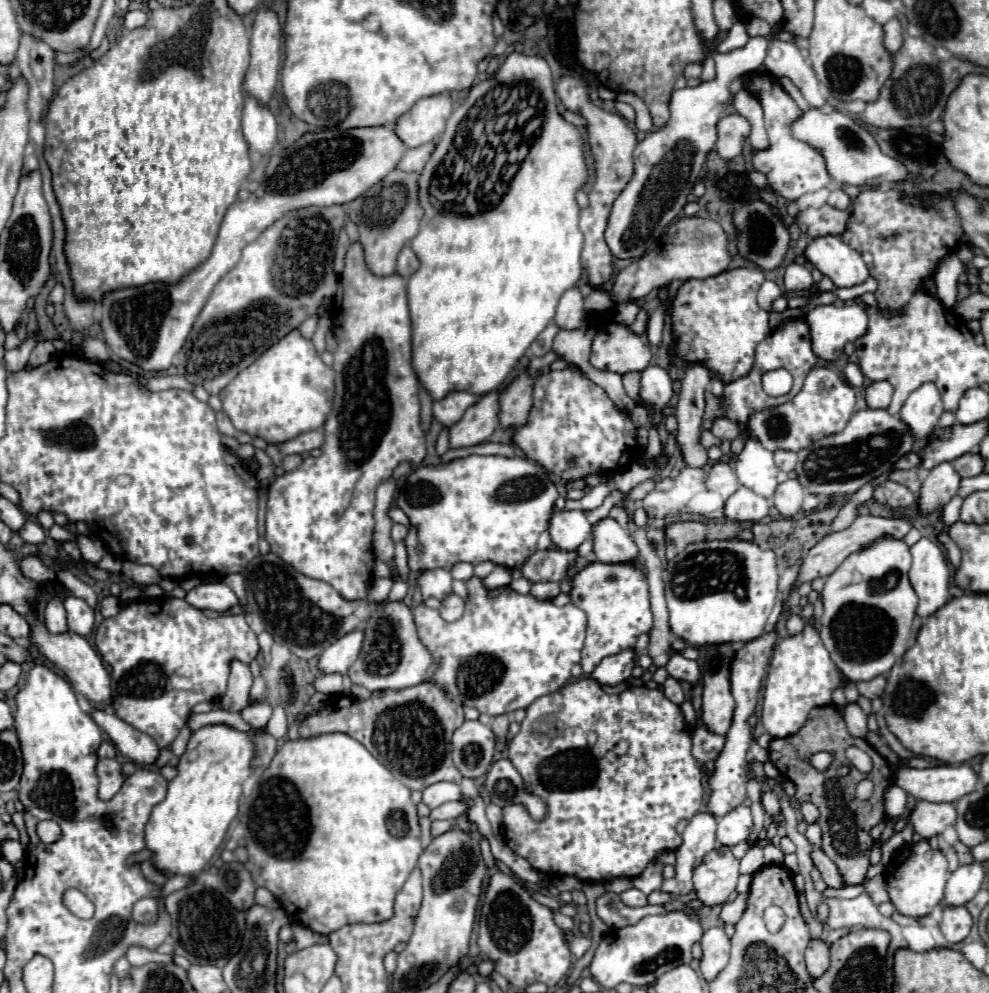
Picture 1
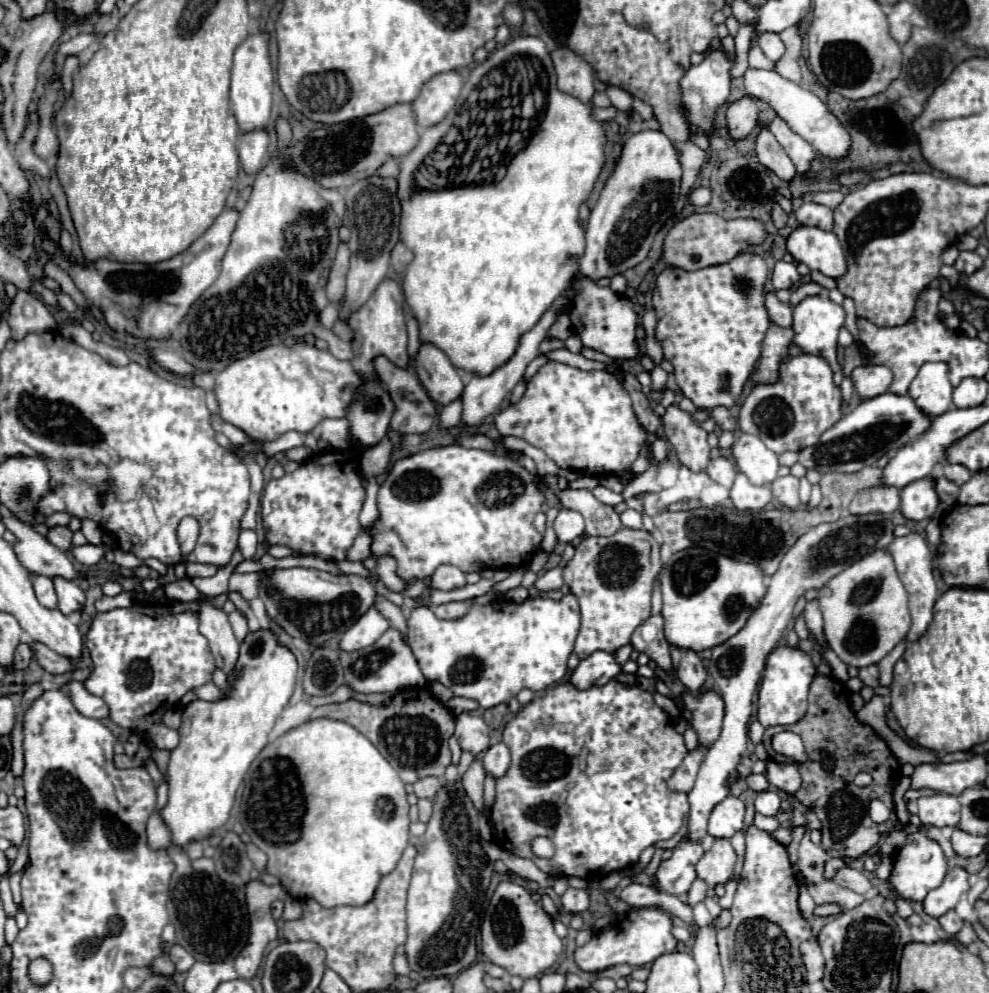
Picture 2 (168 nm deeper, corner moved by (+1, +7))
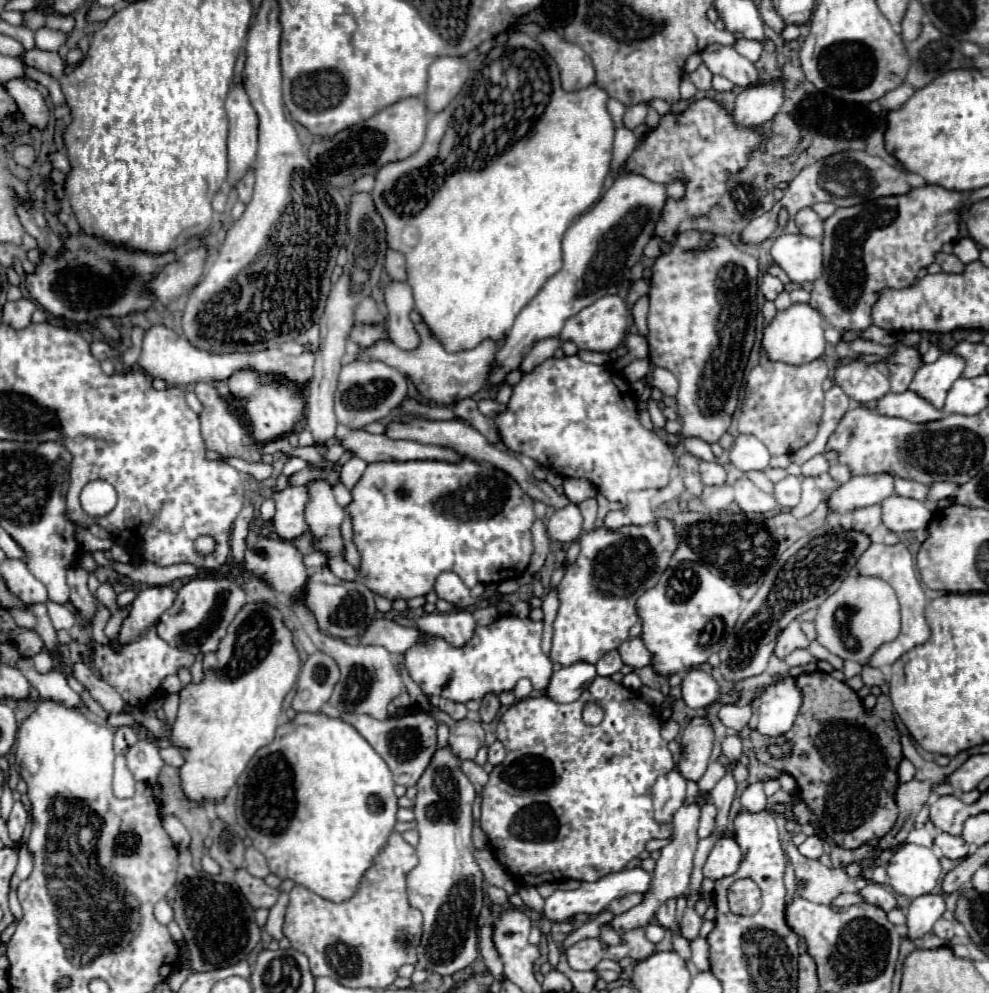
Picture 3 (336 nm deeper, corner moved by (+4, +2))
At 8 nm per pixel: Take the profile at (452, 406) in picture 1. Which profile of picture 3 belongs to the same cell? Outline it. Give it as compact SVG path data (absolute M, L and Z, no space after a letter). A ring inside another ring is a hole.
M402 282L388 284L384 298L388 306L388 332L392 342L402 350L416 350L420 346L420 334L408 318L414 306L410 286Z

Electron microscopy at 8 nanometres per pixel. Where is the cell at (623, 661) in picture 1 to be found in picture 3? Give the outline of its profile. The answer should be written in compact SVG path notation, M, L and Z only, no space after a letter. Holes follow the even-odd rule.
M574 662L572 666L564 666L554 672L546 694L556 702L574 702L580 698L582 688L590 686L592 680L598 676L596 666L590 662Z

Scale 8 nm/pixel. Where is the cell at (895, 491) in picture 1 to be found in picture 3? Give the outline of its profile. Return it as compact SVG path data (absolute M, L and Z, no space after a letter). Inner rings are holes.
M872 504L872 506L866 506L866 508L840 516L840 526L852 528L852 530L862 530L866 534L872 534L880 524L882 524L880 504Z

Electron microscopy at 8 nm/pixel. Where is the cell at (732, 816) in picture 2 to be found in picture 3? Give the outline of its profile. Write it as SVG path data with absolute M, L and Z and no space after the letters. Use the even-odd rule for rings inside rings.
M704 804L702 806L702 816L700 816L700 828L698 828L698 836L700 838L708 838L716 828L716 806L714 804Z

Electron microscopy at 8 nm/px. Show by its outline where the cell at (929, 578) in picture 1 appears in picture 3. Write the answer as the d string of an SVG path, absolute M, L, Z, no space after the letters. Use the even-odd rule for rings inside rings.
M898 542L894 546L886 546L886 544L870 544L870 548L860 556L858 560L858 572L864 574L864 576L878 576L882 580L886 580L888 584L894 586L896 590L896 596L900 600L900 610L902 610L902 632L896 640L884 644L878 648L878 652L870 658L870 666L876 666L876 668L882 668L882 666L890 666L894 664L902 654L910 652L914 646L920 646L928 640L930 636L930 628L928 628L928 622L924 618L924 610L926 610L926 596L924 596L924 590L922 590L922 584L916 576L916 564L914 564L914 556L910 554L908 546Z

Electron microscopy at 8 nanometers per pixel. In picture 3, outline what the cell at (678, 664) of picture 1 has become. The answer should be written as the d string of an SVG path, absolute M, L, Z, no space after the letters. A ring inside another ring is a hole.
M698 668L688 670L688 674L682 680L682 698L686 706L704 708L710 702L714 702L716 696L718 696L718 684L710 674Z

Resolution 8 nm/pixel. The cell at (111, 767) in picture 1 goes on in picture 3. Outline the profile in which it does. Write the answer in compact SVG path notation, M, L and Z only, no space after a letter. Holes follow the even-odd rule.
M142 740L136 742L128 750L126 760L128 760L128 770L132 772L134 780L146 782L146 784L154 784L160 768L164 766L164 762L162 762L162 758L158 754L156 744L142 742Z

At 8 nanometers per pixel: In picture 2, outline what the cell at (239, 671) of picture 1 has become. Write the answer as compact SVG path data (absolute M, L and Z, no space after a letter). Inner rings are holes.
M207 597L199 599L199 631L209 641L209 649L215 657L215 663L225 673L231 673L239 655L239 643L233 635L233 629L229 625L227 613L221 607L215 607L209 603Z

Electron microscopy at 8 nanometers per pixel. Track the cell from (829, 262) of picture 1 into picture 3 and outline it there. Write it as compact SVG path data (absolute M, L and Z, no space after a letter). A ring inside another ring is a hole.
M782 234L774 240L770 254L792 282L804 284L820 278L824 252L820 240L816 238L802 234Z

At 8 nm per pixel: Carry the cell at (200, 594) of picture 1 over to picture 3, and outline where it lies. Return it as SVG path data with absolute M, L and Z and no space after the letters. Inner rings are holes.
M150 586L142 592L138 592L136 600L132 602L132 610L128 612L128 618L124 620L120 628L120 642L132 642L138 640L146 630L164 614L164 610L172 608L176 600L176 590L170 586Z

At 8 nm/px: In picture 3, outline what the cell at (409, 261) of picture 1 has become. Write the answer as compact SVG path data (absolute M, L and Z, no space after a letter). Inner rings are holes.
M388 250L384 270L392 280L400 280L400 282L406 280L406 258L404 258L404 254L400 254L396 250Z

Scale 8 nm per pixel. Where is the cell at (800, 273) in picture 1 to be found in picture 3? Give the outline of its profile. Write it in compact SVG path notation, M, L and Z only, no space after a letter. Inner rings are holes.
M764 274L762 284L760 284L760 290L764 292L766 300L774 300L784 290L784 284L780 282L780 278L776 278L772 274Z

